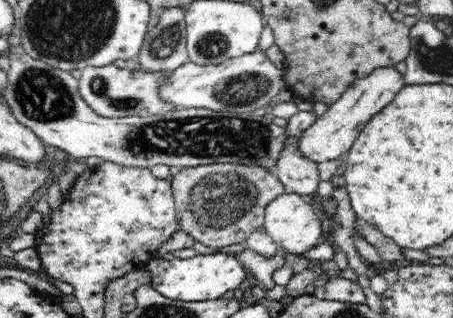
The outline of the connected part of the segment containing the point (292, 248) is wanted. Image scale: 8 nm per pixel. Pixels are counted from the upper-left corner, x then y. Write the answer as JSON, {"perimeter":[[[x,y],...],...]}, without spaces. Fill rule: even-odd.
{"perimeter":[[[284,193],[273,199],[263,213],[263,230],[287,253],[306,253],[318,244],[322,237],[321,219],[308,204],[308,200],[300,194]]]}

